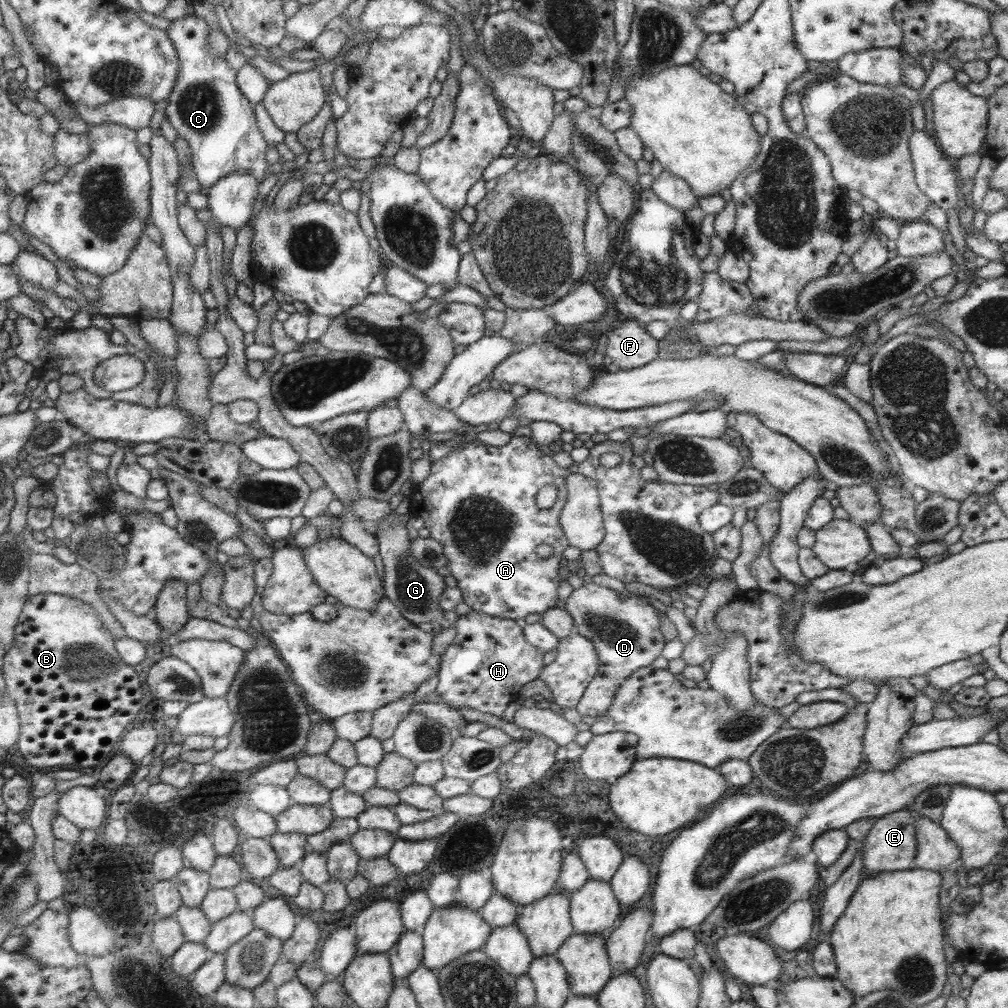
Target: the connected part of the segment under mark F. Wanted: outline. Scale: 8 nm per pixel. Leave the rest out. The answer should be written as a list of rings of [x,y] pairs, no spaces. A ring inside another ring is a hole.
[[[625,322],[606,334],[605,355],[620,369],[639,368],[658,356],[658,341],[646,332],[642,324]]]

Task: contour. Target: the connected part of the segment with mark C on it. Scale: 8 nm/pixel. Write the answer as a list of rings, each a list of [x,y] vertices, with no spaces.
[[[192,13],[169,22],[165,32],[175,47],[179,69],[175,74],[175,84],[173,84],[169,96],[165,98],[164,116],[177,135],[187,141],[191,152],[191,165],[198,183],[201,187],[209,188],[219,178],[223,178],[235,170],[249,172],[260,183],[270,175],[269,169],[267,169],[268,162],[265,160],[267,143],[257,129],[253,115],[253,104],[237,88],[236,72],[232,70],[223,56],[215,57],[210,53],[210,47],[207,43],[207,23]]]

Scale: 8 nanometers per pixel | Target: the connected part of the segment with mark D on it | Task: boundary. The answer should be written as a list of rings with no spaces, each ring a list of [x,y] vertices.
[[[583,583],[564,600],[563,608],[572,616],[574,632],[591,640],[597,652],[597,672],[591,677],[575,710],[580,716],[598,716],[607,711],[615,690],[638,668],[649,666],[666,643],[659,631],[659,613],[634,594],[623,596],[595,583]]]

